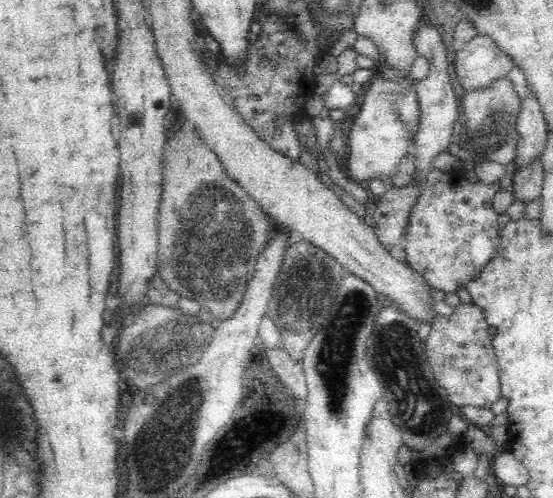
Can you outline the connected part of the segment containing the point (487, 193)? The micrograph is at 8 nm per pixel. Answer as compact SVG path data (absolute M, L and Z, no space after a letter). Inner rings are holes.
M433 168L426 179L422 195L413 205L409 215L407 231L403 238L403 246L407 255L407 264L426 280L434 289L445 293L454 293L465 288L482 271L482 268L493 258L500 245L498 234L498 218L492 201L494 195L501 191L499 182L471 183L461 171L442 172Z

